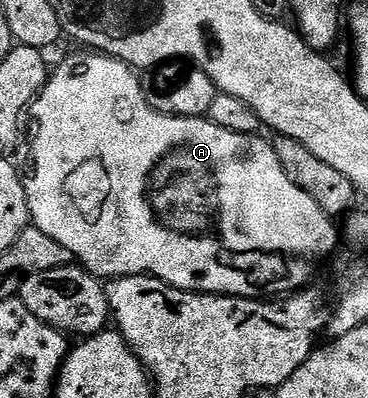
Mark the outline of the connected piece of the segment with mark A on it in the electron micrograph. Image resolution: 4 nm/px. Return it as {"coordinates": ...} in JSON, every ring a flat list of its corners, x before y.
{"coordinates":[[78,49,75,55,68,56,58,68,56,66,53,68,50,78,42,86,42,91,39,93,38,98,30,104,28,112,29,118,31,120,34,118,34,136,30,139,30,172,25,172,24,182,26,184,26,200,28,200,28,209,30,210,33,226,39,227,44,233,48,233,48,237,52,237,52,241,60,241,60,245,64,245,64,249,68,249,68,253,72,253,75,260,84,265,91,275,101,277,106,281,118,279,121,275,145,275,149,273,155,279,164,281,173,287,179,287,182,291,200,291,203,295,241,295,243,297,262,297,267,293,274,297,282,297,287,293,293,293,305,288,315,278,315,276,313,277,314,266,325,255,331,254,330,256,333,256,335,254,335,252,333,253,334,246,338,243,338,231,334,228,335,220,326,215,324,209,320,209,320,205,316,205,316,201,312,201,312,197,308,197,308,193,304,193,304,189,300,189,296,185,292,185,292,181,288,181,288,173,284,173,280,161,276,161,276,153,269,142,265,143,262,137,258,135,232,133,228,129,216,125,209,117,180,117,179,115,160,113,156,109,152,109,152,105,146,100,144,87,138,84,138,79,134,75,137,75,135,68,129,67,126,63,121,63,113,55,104,55,93,49]]}

